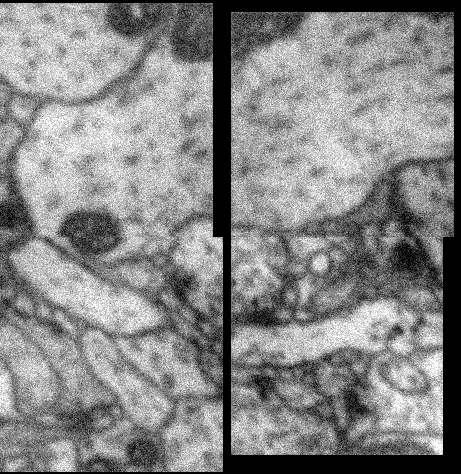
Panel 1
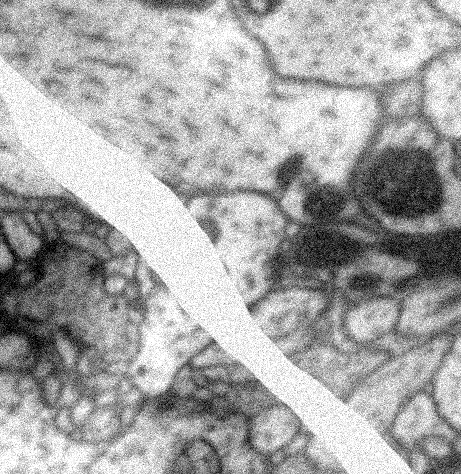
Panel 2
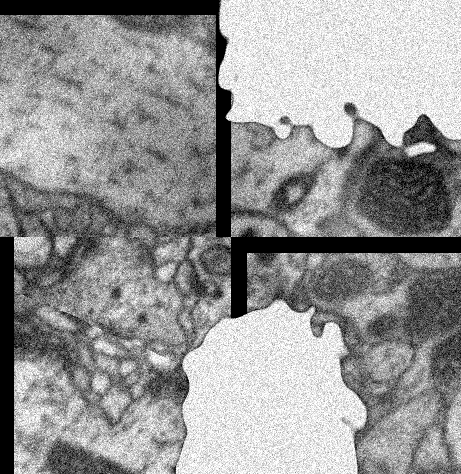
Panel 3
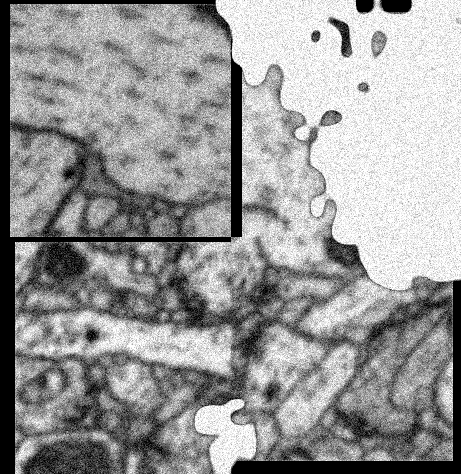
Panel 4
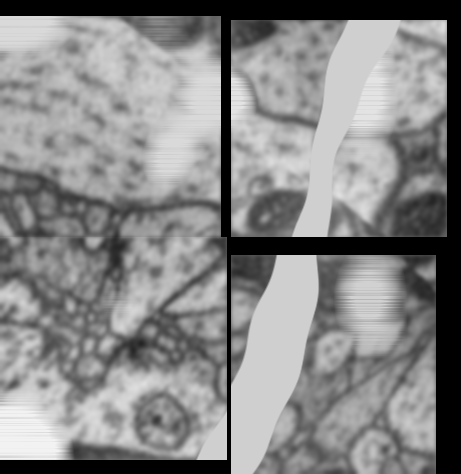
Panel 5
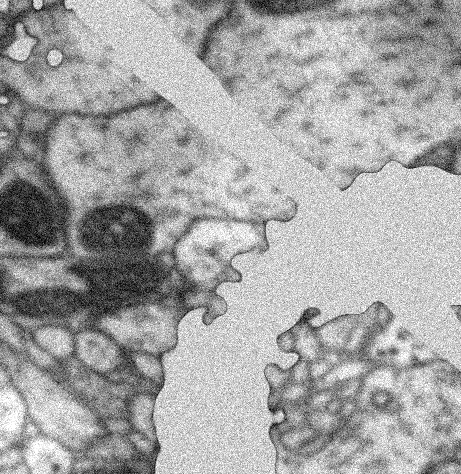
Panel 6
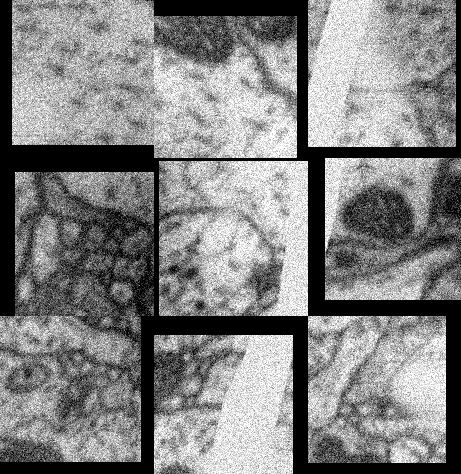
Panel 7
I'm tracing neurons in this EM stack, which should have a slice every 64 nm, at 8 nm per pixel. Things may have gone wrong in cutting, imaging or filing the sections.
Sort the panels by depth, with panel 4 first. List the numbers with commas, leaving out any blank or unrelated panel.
4, 1, 7, 6, 5, 2, 3

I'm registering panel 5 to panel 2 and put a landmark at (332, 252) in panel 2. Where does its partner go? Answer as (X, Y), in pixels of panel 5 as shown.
(257, 259)

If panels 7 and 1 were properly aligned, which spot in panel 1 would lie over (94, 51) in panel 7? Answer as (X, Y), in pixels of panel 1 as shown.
(358, 79)

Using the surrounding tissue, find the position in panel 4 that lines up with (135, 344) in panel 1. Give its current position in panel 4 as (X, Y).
(305, 352)

